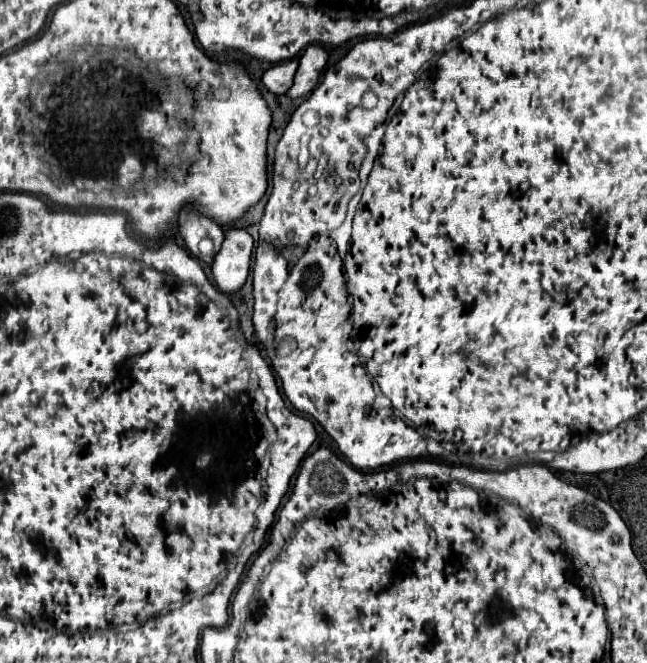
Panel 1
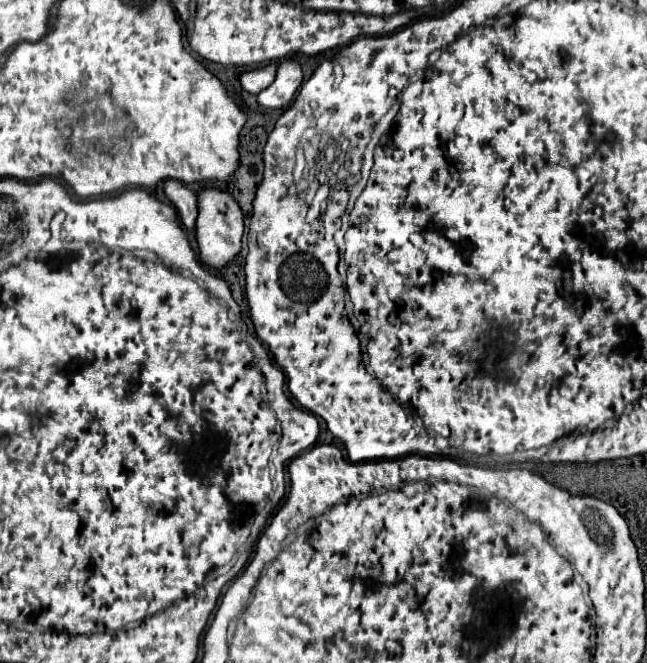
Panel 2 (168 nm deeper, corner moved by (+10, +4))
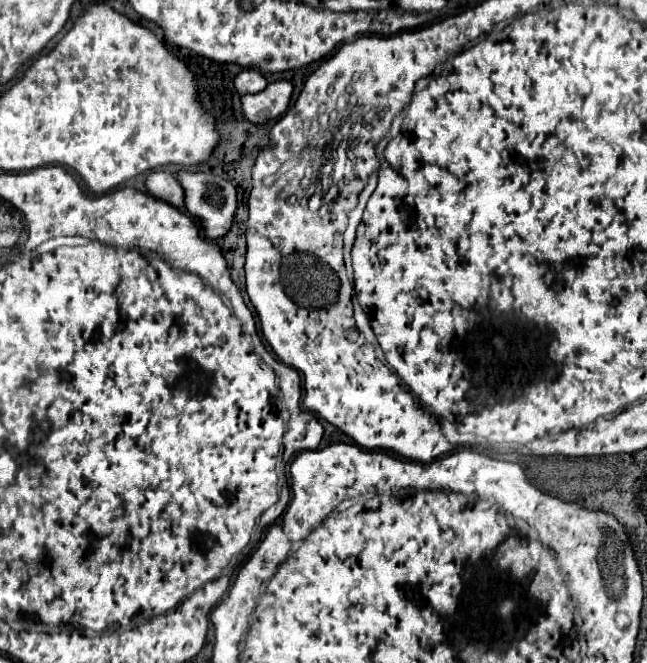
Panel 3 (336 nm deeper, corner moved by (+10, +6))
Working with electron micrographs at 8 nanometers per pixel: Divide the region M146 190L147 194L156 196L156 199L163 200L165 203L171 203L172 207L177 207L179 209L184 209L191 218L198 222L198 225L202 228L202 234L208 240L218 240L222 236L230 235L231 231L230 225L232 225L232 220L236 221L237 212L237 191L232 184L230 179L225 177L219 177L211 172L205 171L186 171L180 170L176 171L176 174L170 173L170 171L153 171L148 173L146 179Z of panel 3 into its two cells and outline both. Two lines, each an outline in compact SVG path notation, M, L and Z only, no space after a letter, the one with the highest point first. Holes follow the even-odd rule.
M176 171L175 179L181 184L184 191L185 208L191 218L198 222L202 228L202 234L208 240L218 240L222 236L230 235L232 220L236 221L237 191L230 179L219 177L205 171Z
M153 171L146 179L147 194L156 196L156 199L171 203L172 207L185 208L185 197L181 184L170 171Z

